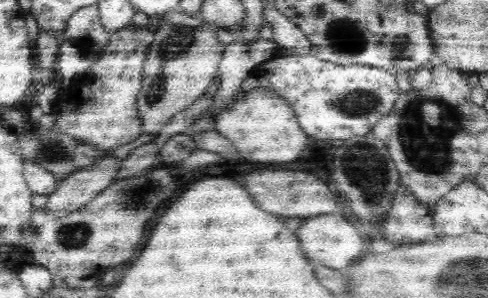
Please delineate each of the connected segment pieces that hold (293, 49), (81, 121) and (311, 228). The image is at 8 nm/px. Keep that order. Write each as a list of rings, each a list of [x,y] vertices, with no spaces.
[[[267,4],[263,10],[265,24],[273,30],[273,41],[284,54],[290,52],[292,55],[311,55],[311,45],[304,33],[290,20],[282,14],[273,4]]]
[[[128,25],[111,31],[110,42],[90,72],[82,74],[69,88],[58,88],[59,97],[52,114],[54,131],[68,134],[79,142],[112,151],[136,140],[141,134],[137,96],[141,93],[144,60],[155,38],[149,27]]]
[[[336,212],[316,215],[308,217],[308,220],[302,220],[302,226],[298,228],[298,238],[300,238],[300,246],[302,246],[302,250],[306,250],[304,254],[308,258],[312,258],[312,260],[316,260],[324,266],[330,266],[330,268],[352,266],[360,258],[364,242],[360,240],[354,224],[348,222],[342,216],[342,214]]]

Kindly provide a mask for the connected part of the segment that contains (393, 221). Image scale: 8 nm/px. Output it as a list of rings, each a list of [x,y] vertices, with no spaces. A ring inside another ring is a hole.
[[[402,187],[392,200],[390,212],[386,214],[382,234],[386,240],[396,244],[424,242],[426,236],[432,234],[432,228],[437,228],[432,226],[434,224],[432,218],[430,208],[420,204],[412,192]]]

